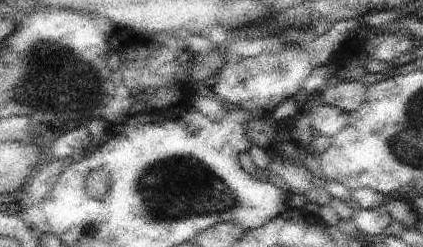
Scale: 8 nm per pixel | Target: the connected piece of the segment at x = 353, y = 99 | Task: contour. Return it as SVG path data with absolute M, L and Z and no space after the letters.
M342 81L320 94L319 103L337 107L351 114L364 105L368 88L360 81Z

